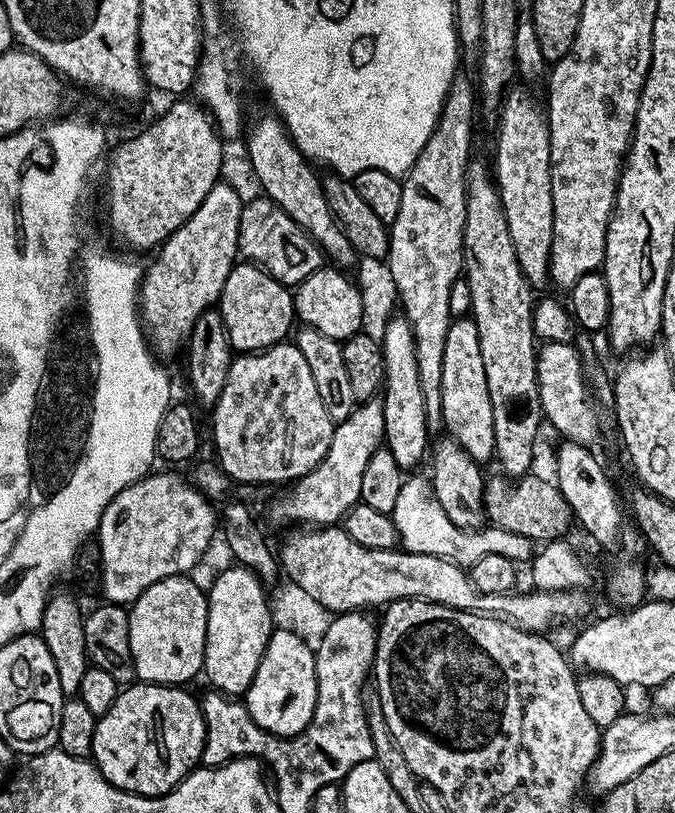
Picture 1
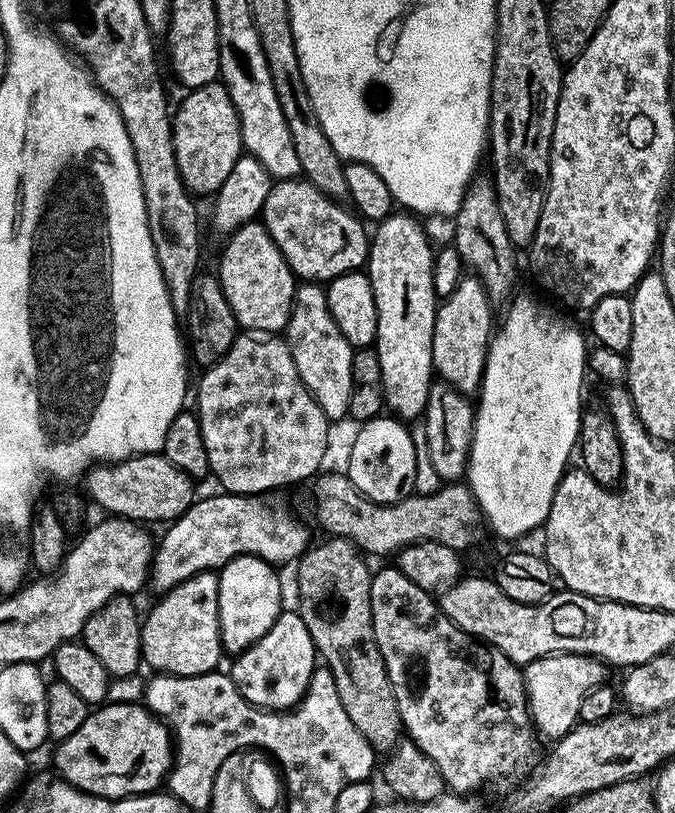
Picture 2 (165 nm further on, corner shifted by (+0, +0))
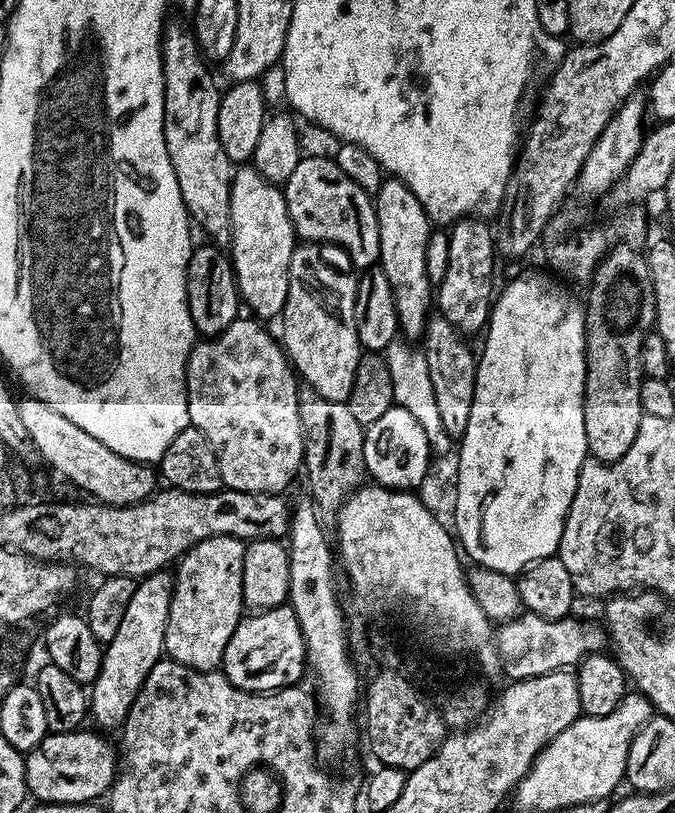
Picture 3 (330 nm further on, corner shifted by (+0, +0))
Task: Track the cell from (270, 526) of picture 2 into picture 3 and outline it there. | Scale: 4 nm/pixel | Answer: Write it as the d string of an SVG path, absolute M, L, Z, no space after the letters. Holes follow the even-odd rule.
M163 570L143 577L137 583L134 595L130 597L130 602L126 606L126 614L122 617L122 623L118 625L118 634L104 648L104 657L100 673L95 682L90 686L90 716L94 721L101 724L99 727L119 729L128 716L130 706L150 670L165 655L164 643L166 642L166 622L170 618L170 602L172 601L172 585L174 576L171 571Z

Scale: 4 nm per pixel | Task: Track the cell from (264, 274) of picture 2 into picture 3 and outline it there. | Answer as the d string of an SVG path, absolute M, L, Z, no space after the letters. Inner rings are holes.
M240 166L232 173L230 186L230 259L236 275L236 288L245 309L253 317L269 322L283 313L286 290L290 286L290 258L298 237L286 210L286 198L254 166Z

